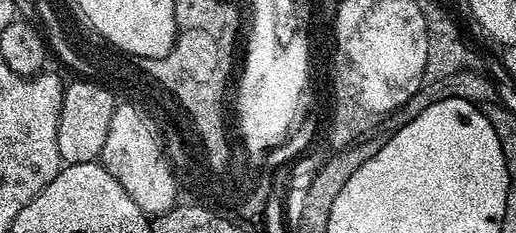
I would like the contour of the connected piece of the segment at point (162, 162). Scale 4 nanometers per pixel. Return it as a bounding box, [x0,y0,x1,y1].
[100,104,180,215]

